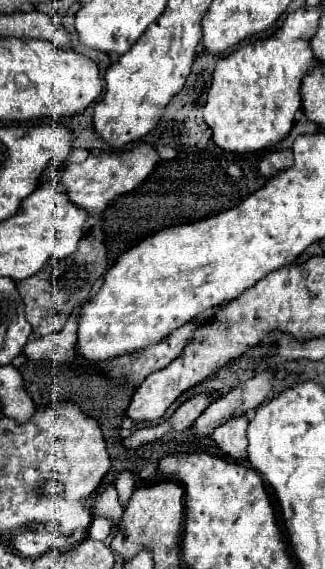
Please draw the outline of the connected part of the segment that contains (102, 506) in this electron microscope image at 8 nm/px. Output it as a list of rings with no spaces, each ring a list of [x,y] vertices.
[[[107,486],[95,500],[95,514],[97,516],[107,516],[113,520],[113,524],[117,526],[121,522],[123,516],[123,508],[117,502],[117,490],[115,486]]]

